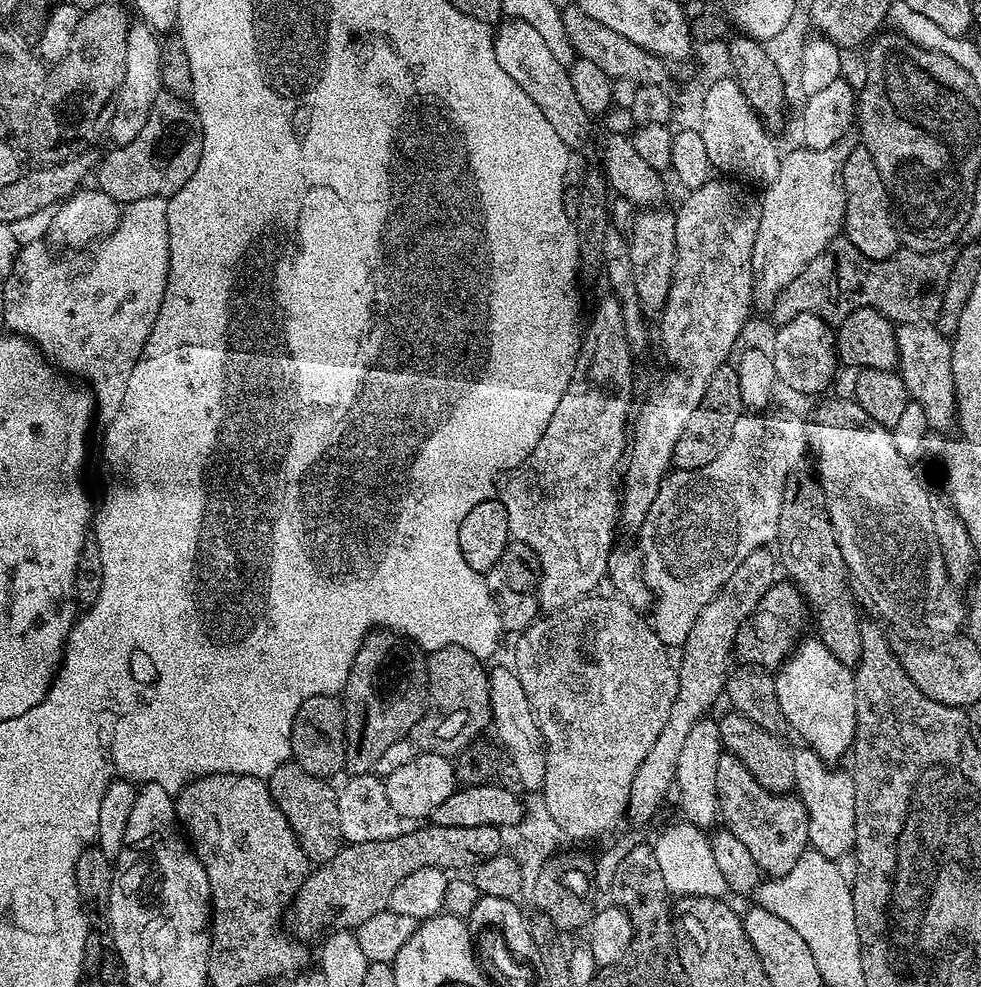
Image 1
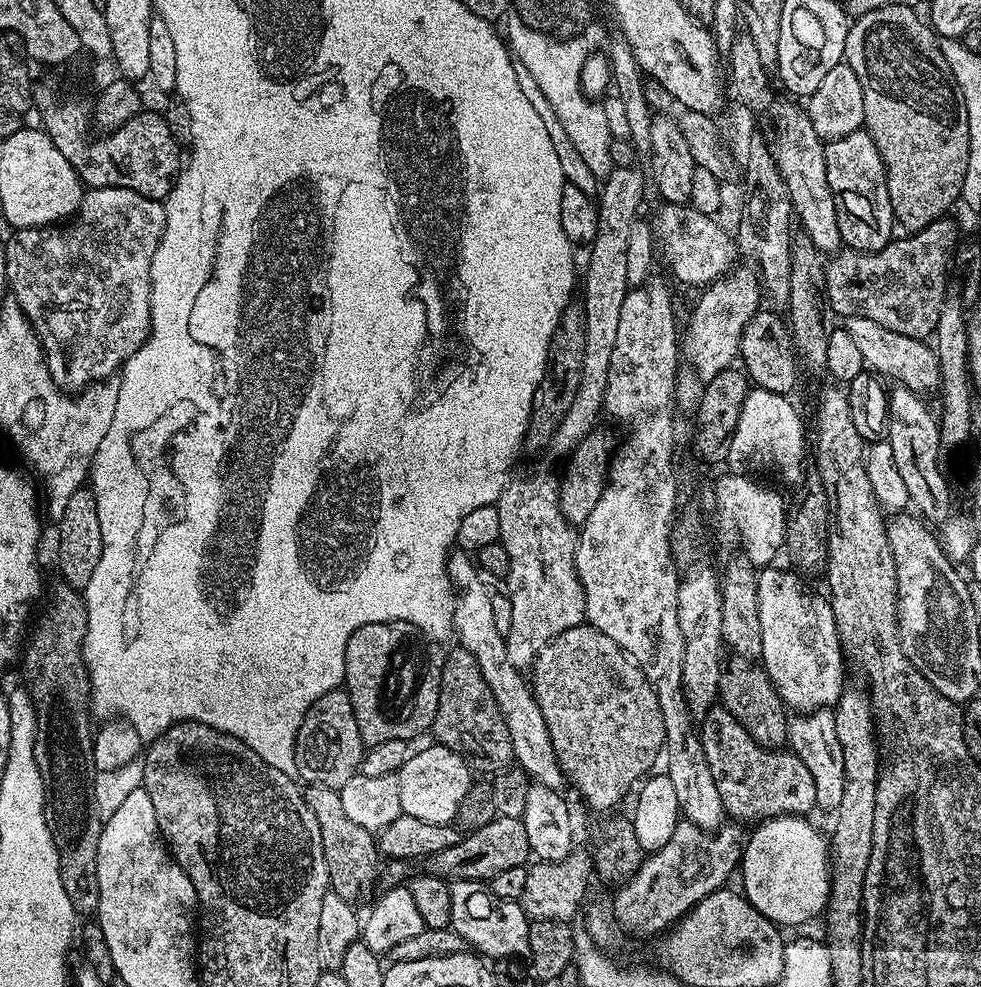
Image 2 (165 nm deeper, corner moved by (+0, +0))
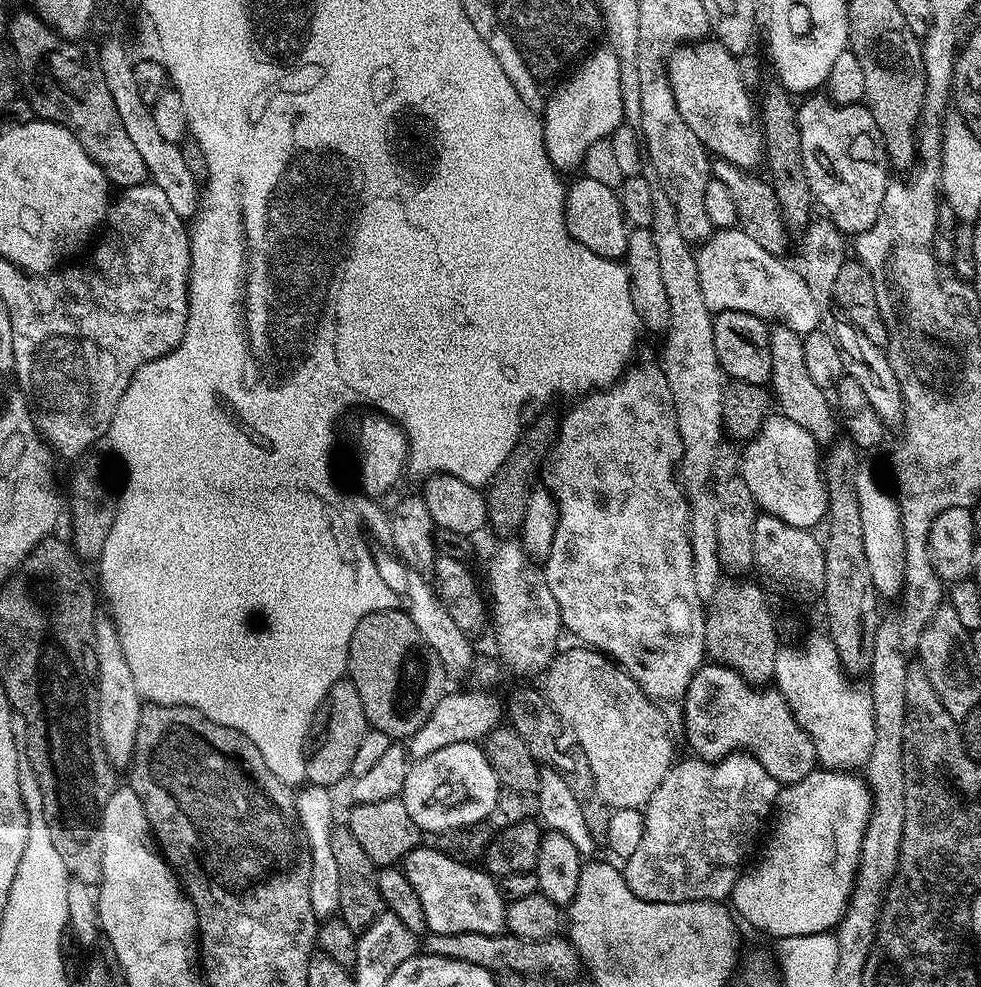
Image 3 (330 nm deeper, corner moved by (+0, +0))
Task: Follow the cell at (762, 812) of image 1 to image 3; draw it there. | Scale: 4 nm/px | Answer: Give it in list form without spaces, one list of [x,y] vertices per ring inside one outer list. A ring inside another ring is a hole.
[[[708,662],[694,674],[682,701],[683,728],[684,736],[692,747],[693,757],[715,762],[729,756],[731,752],[746,752],[760,762],[766,774],[770,774],[770,778],[774,778],[780,786],[802,782],[802,778],[806,778],[818,768],[814,742],[806,734],[806,730],[798,726],[780,689],[775,686],[759,688],[747,684],[733,668],[727,668],[725,664]]]

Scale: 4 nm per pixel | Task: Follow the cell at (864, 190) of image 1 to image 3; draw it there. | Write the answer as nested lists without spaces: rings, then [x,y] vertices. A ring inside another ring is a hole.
[[[816,98],[805,99],[808,101],[797,107],[796,125],[800,131],[802,162],[806,166],[813,201],[828,211],[825,212],[827,219],[841,232],[868,232],[882,210],[882,198],[890,179],[884,140],[863,103],[837,106],[827,98],[812,99]]]

